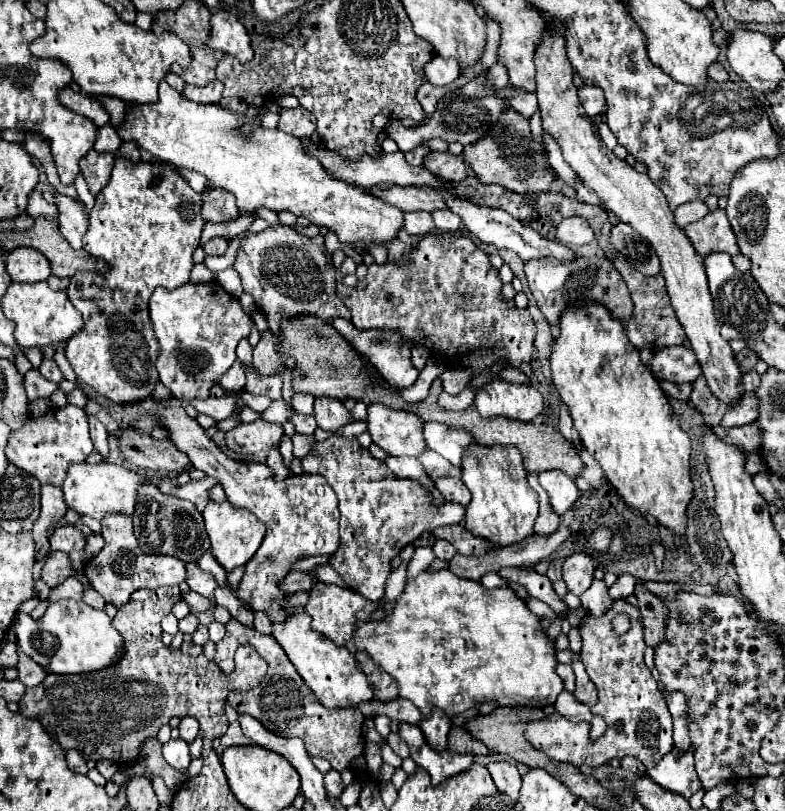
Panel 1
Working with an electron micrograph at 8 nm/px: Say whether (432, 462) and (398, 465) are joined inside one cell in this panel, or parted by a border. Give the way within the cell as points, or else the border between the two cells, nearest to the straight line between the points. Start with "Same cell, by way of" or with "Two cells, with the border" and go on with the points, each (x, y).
Two cells, with the border (415, 456), (415, 458), (422, 464), (422, 467), (426, 470), (427, 476), (434, 482)

